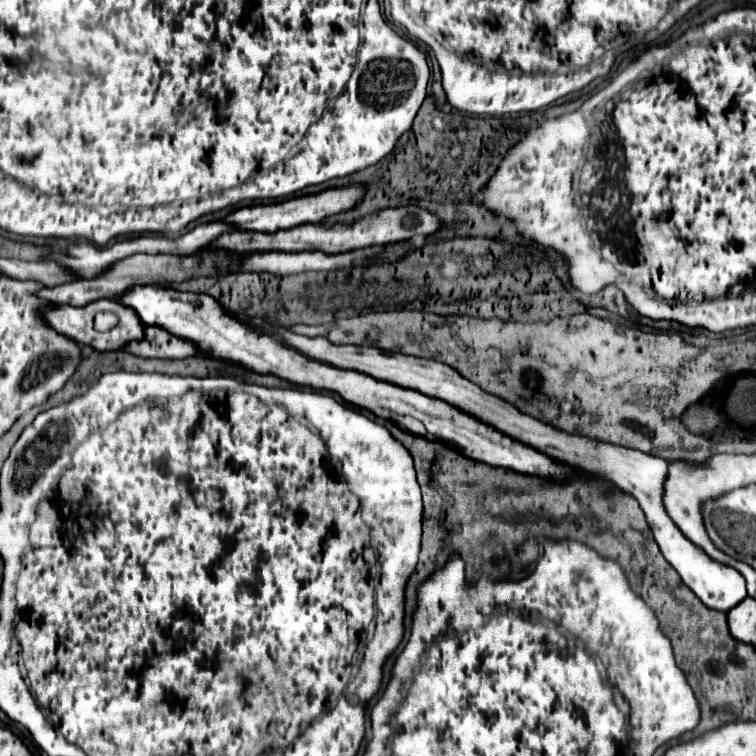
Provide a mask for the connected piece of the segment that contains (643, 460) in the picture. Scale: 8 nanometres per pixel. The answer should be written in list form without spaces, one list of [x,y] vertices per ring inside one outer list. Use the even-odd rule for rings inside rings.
[[[244,318],[244,322],[252,322],[252,326],[258,326],[260,330],[268,330],[274,332],[280,340],[284,340],[286,344],[292,344],[296,350],[300,350],[302,354],[320,360],[320,362],[328,362],[334,364],[336,368],[344,368],[344,370],[358,370],[364,372],[376,380],[384,380],[384,382],[392,382],[396,386],[402,388],[410,388],[410,390],[418,390],[420,394],[426,394],[430,398],[438,398],[444,400],[456,408],[460,408],[462,412],[468,412],[470,416],[478,418],[480,422],[496,428],[498,432],[532,446],[534,450],[556,458],[560,462],[584,468],[588,472],[594,472],[606,480],[612,480],[614,484],[618,484],[624,492],[632,494],[638,502],[640,508],[646,514],[646,520],[652,528],[652,534],[664,554],[664,558],[674,566],[674,570],[680,574],[680,578],[684,580],[684,584],[708,606],[714,610],[722,610],[728,612],[732,610],[736,604],[740,604],[748,594],[746,594],[746,584],[744,584],[744,576],[734,570],[732,566],[720,564],[716,560],[712,560],[706,552],[702,552],[702,548],[698,548],[696,544],[692,544],[672,522],[672,518],[668,516],[662,496],[664,496],[664,480],[668,476],[668,468],[670,468],[670,460],[652,456],[652,454],[644,454],[638,450],[630,450],[624,446],[614,446],[614,444],[604,444],[604,442],[596,442],[596,440],[588,440],[588,438],[580,438],[580,436],[568,436],[532,416],[522,414],[520,410],[516,410],[512,404],[504,402],[498,396],[492,396],[488,392],[484,392],[482,388],[478,388],[476,384],[472,384],[470,380],[462,378],[454,368],[438,362],[438,360],[426,360],[426,358],[416,358],[416,356],[406,356],[406,354],[398,354],[398,352],[388,352],[382,348],[374,348],[374,346],[336,346],[332,342],[328,342],[326,338],[308,338],[308,336],[298,336],[292,334],[290,330],[284,328],[276,328],[266,324],[260,318]]]

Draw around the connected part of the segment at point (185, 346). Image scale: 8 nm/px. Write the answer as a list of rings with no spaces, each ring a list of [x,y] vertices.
[[[146,326],[146,336],[140,342],[130,342],[124,350],[144,358],[188,358],[202,356],[190,340],[182,340],[158,326]]]

